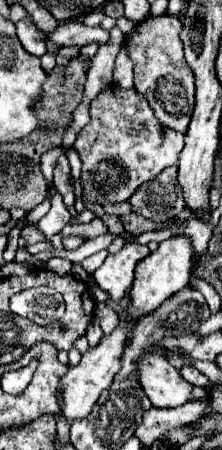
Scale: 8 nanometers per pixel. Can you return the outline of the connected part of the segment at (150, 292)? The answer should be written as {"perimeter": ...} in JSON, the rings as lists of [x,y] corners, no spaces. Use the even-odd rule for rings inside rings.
{"perimeter":[[[186,237],[166,239],[166,241],[162,241],[158,245],[158,249],[154,253],[150,253],[148,257],[144,257],[144,261],[140,261],[140,265],[136,265],[134,283],[132,283],[130,299],[128,299],[128,307],[126,307],[128,317],[136,321],[136,319],[152,313],[168,297],[172,297],[176,291],[180,291],[182,287],[186,287],[190,283],[192,257],[194,257],[194,249],[192,249],[192,245],[190,245],[190,241]]]}

